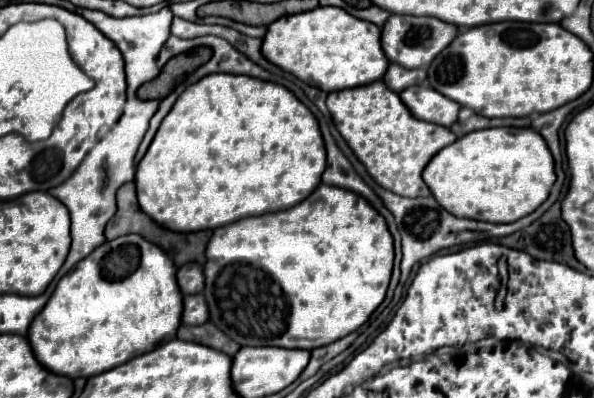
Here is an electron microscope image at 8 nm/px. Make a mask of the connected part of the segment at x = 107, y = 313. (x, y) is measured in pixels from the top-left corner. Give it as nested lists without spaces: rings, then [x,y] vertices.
[[[128,233],[102,243],[58,281],[46,307],[34,317],[28,339],[36,359],[44,369],[56,375],[88,379],[174,339],[180,327],[184,299],[182,291],[178,291],[178,281],[174,275],[176,265],[166,251],[138,233]]]

